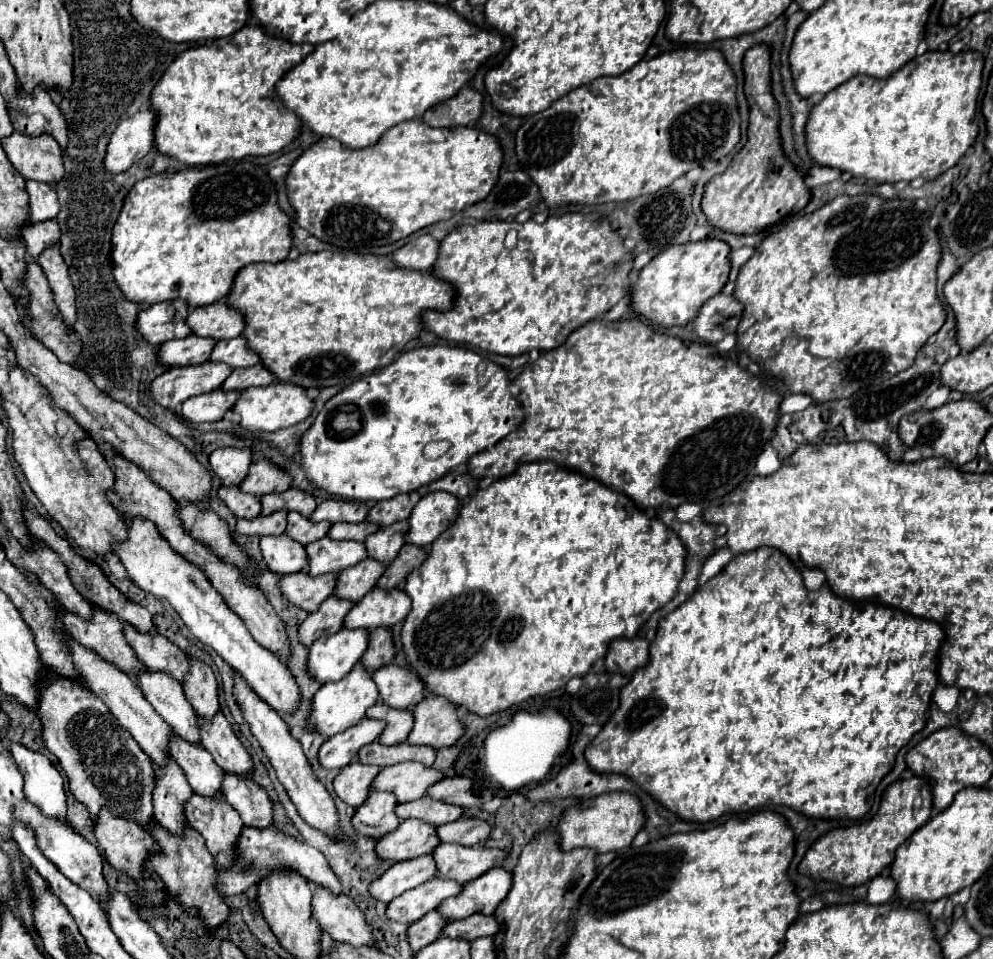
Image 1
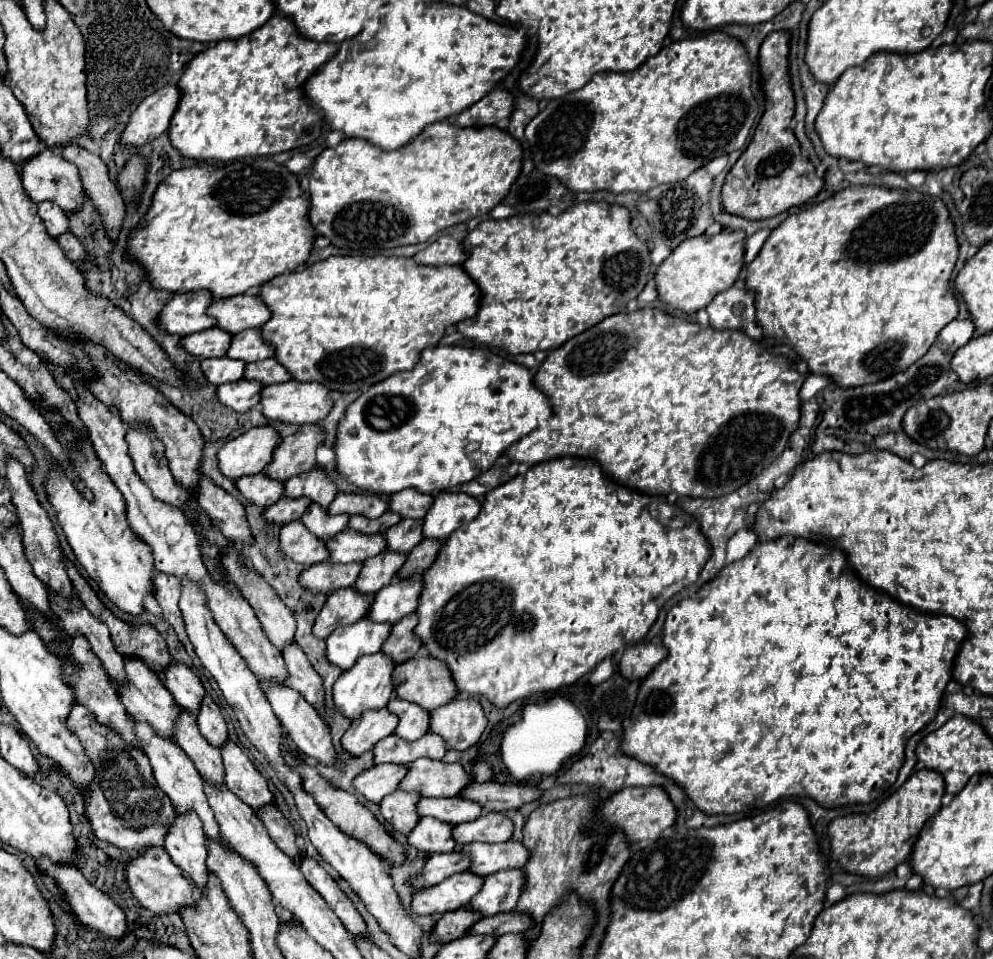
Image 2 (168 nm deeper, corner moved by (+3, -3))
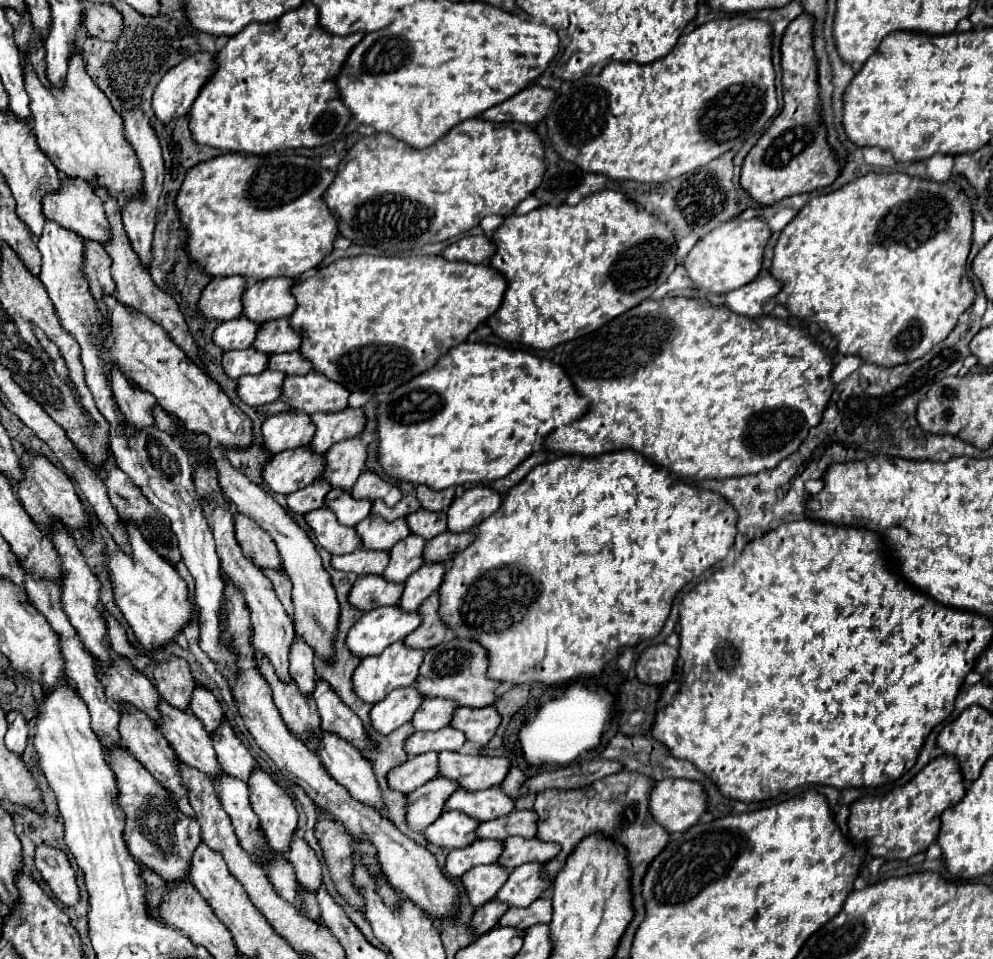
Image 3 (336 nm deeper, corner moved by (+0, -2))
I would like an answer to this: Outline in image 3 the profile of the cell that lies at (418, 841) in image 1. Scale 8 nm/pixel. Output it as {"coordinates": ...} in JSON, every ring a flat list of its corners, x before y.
{"coordinates":[[443,812,439,816,439,820,435,820,425,832,425,840,451,850,451,848,463,848,469,846,475,840,475,830,477,830,479,822,469,818,463,812]]}

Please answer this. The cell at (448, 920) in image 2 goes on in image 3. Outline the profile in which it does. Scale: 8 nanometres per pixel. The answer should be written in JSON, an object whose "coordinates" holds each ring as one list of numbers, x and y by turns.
{"coordinates":[[491,900,487,904,483,904,481,908,475,910,475,914,471,916,471,928,475,934,485,934,491,928,497,926,499,918,507,912,507,904,501,904,497,900]]}

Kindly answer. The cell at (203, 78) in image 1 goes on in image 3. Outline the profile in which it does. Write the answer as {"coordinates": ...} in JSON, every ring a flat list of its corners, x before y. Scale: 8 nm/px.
{"coordinates":[[309,2,285,12,269,24,249,24,231,36,221,52,215,54,217,70,201,88,189,110,189,130,193,142,225,152,269,154,287,148,313,148,333,142,351,120,349,110,339,100,335,78,351,48,363,34,333,36,327,34,317,20,317,8]]}

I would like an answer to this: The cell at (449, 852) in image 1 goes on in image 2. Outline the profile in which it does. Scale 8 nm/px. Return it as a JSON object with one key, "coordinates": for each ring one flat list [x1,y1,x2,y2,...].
{"coordinates":[[520,841,506,843,472,843,462,847,462,853,468,851,472,857,472,873,476,875,492,875,502,869,522,867,530,859,530,851]]}

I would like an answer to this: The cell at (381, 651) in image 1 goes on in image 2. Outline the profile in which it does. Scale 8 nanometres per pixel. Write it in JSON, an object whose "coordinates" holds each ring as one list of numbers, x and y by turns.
{"coordinates":[[412,613,392,627,392,635,384,643,382,651,388,653,396,663,404,663,420,651,422,639,414,635,416,625,418,625,418,615]]}

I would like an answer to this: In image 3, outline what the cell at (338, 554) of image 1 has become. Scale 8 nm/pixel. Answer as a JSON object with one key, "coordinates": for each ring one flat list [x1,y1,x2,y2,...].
{"coordinates":[[369,514,367,520,361,520,355,526,355,530,357,530,357,536,361,538,361,546,371,548,371,550,389,550,399,540,409,536,409,528,407,528,405,518,385,522,373,514]]}

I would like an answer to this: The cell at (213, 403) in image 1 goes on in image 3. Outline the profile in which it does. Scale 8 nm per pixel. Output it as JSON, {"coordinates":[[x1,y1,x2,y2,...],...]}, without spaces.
{"coordinates":[[265,370,255,376,243,376,237,382,237,394,241,402,249,406,261,406,275,402,281,396,281,384,285,374,283,372,271,372]]}

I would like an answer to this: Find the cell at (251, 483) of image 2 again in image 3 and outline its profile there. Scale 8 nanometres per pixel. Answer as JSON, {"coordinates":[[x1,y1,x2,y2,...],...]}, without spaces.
{"coordinates":[[307,446,285,450,263,466,263,482,271,492,291,494,305,488,323,472,323,456,313,454]]}

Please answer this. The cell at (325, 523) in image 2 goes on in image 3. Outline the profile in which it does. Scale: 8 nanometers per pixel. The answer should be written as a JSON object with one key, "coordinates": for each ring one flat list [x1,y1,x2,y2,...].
{"coordinates":[[331,490,327,494,327,500,323,504,325,508,331,508,331,512,335,512,339,524,353,528,357,522,361,522,369,510,371,510,371,502,369,500,351,500,349,492,343,490]]}

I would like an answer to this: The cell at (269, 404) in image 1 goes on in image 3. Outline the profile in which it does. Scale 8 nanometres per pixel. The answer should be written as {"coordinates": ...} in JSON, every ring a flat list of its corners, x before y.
{"coordinates":[[309,372,305,376,287,376,283,382,283,398,293,412,341,412,347,408,349,392,323,374]]}

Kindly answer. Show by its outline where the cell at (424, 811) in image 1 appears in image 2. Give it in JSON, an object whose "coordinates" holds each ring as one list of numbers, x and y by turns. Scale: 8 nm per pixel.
{"coordinates":[[424,797,424,801,420,801,420,815,432,815,436,819,458,825,478,819,482,815,482,807,476,801,464,797]]}

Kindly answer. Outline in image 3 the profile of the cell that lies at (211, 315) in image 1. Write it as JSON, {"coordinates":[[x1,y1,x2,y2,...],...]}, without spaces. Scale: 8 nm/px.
{"coordinates":[[267,278,253,282,245,288,241,298,243,316,257,324,289,316,295,310,291,284,291,278]]}

